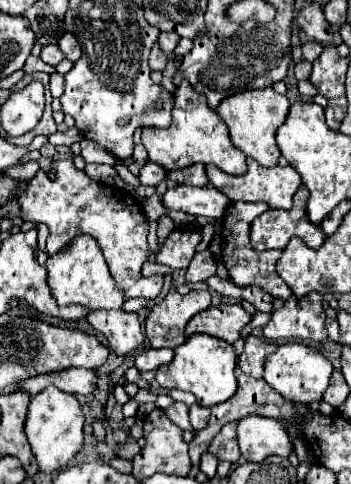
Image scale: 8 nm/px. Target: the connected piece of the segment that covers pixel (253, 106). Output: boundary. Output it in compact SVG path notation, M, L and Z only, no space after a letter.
M262 88L262 90L246 90L240 94L228 96L226 100L220 102L216 112L226 122L230 140L238 150L242 150L248 158L254 158L262 166L276 166L280 150L276 146L274 132L286 120L288 108L290 104L284 94L278 94L272 88Z

